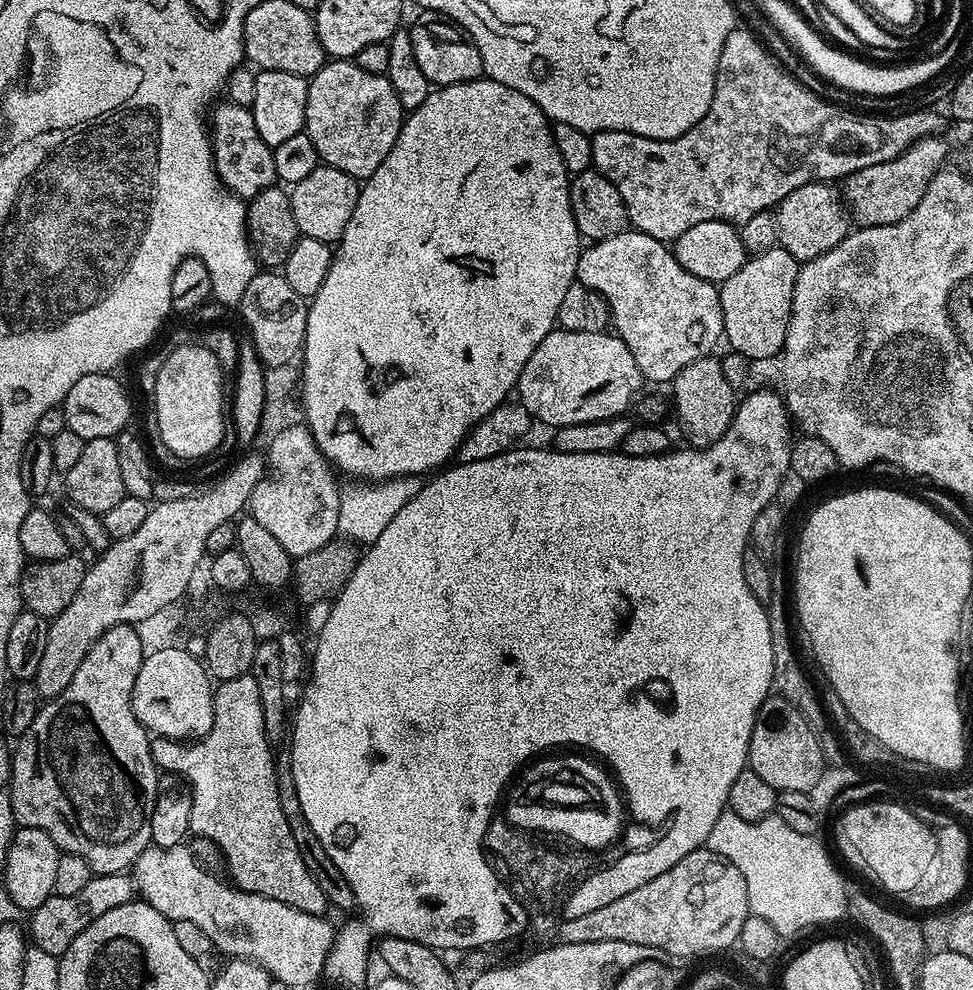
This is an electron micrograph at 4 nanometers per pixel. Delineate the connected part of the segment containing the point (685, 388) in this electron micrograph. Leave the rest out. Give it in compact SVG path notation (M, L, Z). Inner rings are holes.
M709 354L690 362L670 382L672 388L672 408L676 411L676 420L684 431L689 445L694 448L708 448L732 425L736 416L738 392L726 382L722 366L715 355Z

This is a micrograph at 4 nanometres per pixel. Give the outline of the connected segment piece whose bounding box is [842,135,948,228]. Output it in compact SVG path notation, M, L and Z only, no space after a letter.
M939 135L925 136L917 144L911 144L908 150L898 158L894 158L890 162L882 162L878 166L866 166L866 170L858 170L846 177L842 184L844 200L848 203L853 218L857 220L855 222L857 225L869 228L898 222L902 218L906 218L910 214L910 210L914 210L914 206L918 206L918 202L922 202L922 194L926 194L926 186L932 181L934 174L941 171L943 164L940 163L948 156L948 144L940 139Z

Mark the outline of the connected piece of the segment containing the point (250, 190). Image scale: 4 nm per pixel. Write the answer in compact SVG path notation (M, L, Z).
M231 102L223 103L217 103L210 112L212 157L216 163L216 174L223 187L247 202L277 183L273 149L262 142L262 134L258 134L258 126L254 126L251 108L243 108Z

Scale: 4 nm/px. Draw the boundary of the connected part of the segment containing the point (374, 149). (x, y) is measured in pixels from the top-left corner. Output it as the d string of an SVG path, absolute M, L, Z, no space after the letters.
M329 59L308 80L304 131L310 142L314 142L314 150L318 150L321 161L327 167L342 170L358 182L367 180L370 174L374 174L374 170L378 170L378 166L382 166L382 158L390 154L404 124L405 115L404 107L398 102L387 75L370 74L370 70L362 70L362 66L351 59Z

